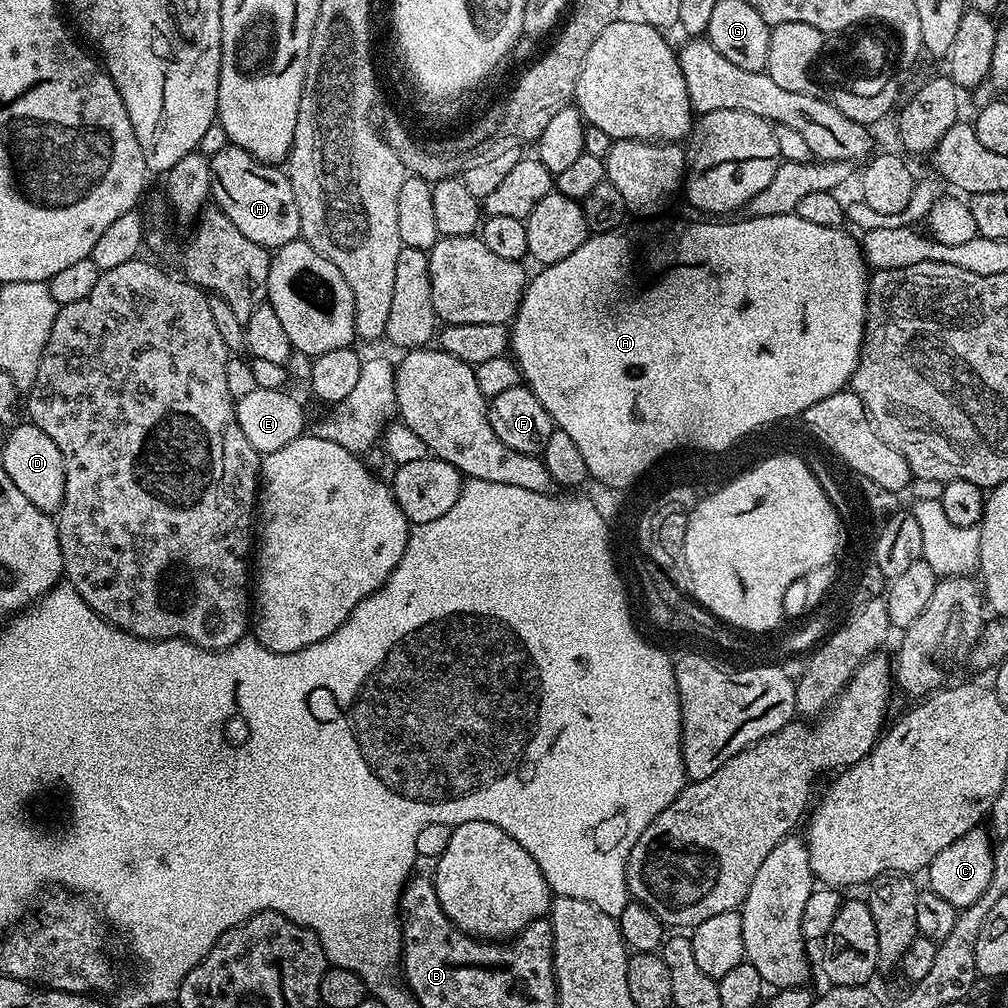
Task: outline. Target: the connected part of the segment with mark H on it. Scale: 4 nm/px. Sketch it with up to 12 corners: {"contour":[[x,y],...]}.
{"contour":[[236,144],[208,161],[210,200],[250,242],[301,239],[287,171]]}

